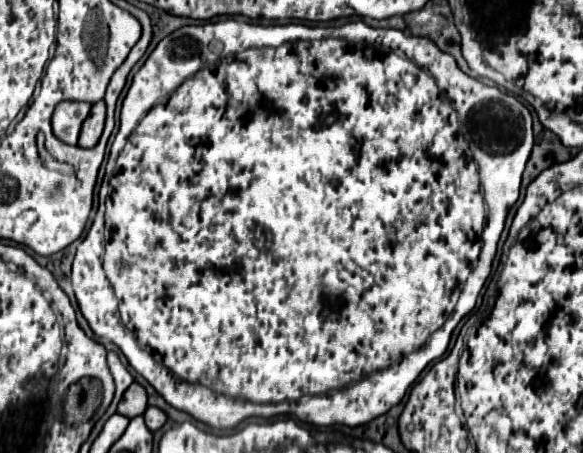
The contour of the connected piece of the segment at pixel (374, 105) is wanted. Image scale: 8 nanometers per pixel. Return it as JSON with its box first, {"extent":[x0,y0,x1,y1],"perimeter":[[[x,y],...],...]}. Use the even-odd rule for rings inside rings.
{"extent":[72,19,534,429],"perimeter":[[[232,19],[188,25],[170,33],[156,45],[146,63],[136,71],[124,97],[119,130],[110,150],[104,186],[99,192],[98,211],[72,263],[72,287],[78,307],[94,335],[116,343],[136,373],[140,373],[166,403],[210,427],[234,429],[240,421],[248,419],[248,401],[258,405],[288,401],[288,413],[302,417],[302,421],[310,425],[348,427],[370,423],[398,405],[422,369],[444,355],[454,327],[474,309],[480,289],[490,275],[508,209],[518,201],[522,173],[534,143],[532,117],[520,99],[494,85],[484,85],[468,77],[450,53],[440,51],[436,43],[426,37],[414,37],[396,29],[374,29],[364,23],[350,23],[350,35],[362,35],[362,41],[354,43],[378,43],[388,49],[378,49],[378,45],[350,45],[350,41],[333,37],[330,29],[308,29],[304,25],[262,27],[236,23]],[[472,129],[482,129],[482,135],[478,135],[478,149],[482,149],[478,165],[474,165],[474,157],[470,157],[470,151],[476,149],[476,141],[470,139],[470,135],[474,135],[470,133]],[[480,189],[484,189],[486,205],[482,205]],[[344,289],[352,293],[348,303],[342,303],[336,321],[332,321],[330,313],[334,309],[338,311]]]}

